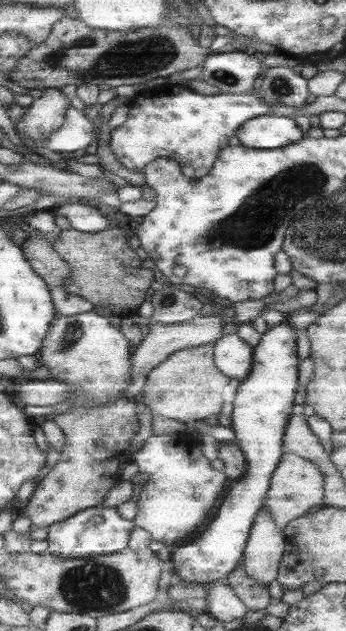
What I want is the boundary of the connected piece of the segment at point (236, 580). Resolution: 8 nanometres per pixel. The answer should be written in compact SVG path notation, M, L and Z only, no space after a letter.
M237 563L224 581L245 605L246 610L261 610L269 604L268 588L251 582L251 578L247 578L247 574L243 572L243 563Z

